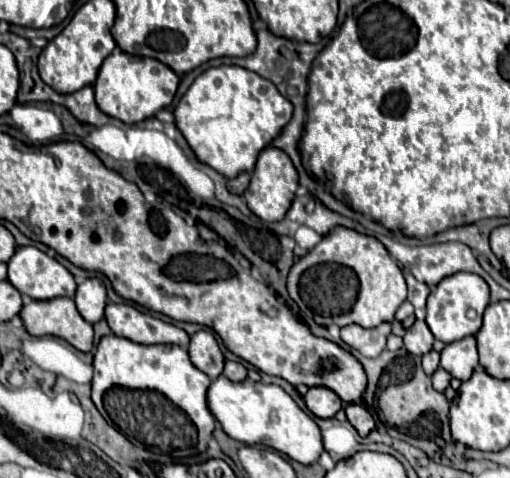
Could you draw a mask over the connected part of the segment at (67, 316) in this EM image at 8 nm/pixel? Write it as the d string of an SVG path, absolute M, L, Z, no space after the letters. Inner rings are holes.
M55 297L49 301L27 299L19 315L27 333L33 337L61 337L79 351L91 351L93 347L93 325L83 321L75 309L75 301L69 297Z

